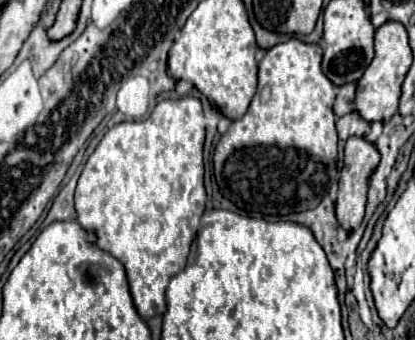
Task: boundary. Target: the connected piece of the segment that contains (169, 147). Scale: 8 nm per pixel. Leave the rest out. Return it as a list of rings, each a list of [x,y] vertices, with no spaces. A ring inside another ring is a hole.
[[[191,94],[177,100],[163,100],[155,106],[147,120],[121,122],[107,130],[95,152],[89,156],[75,190],[79,224],[87,230],[95,230],[99,248],[115,256],[125,266],[135,308],[145,320],[165,314],[167,286],[171,278],[187,264],[191,242],[197,236],[199,220],[207,206],[203,182],[203,142],[205,116],[201,100]]]

